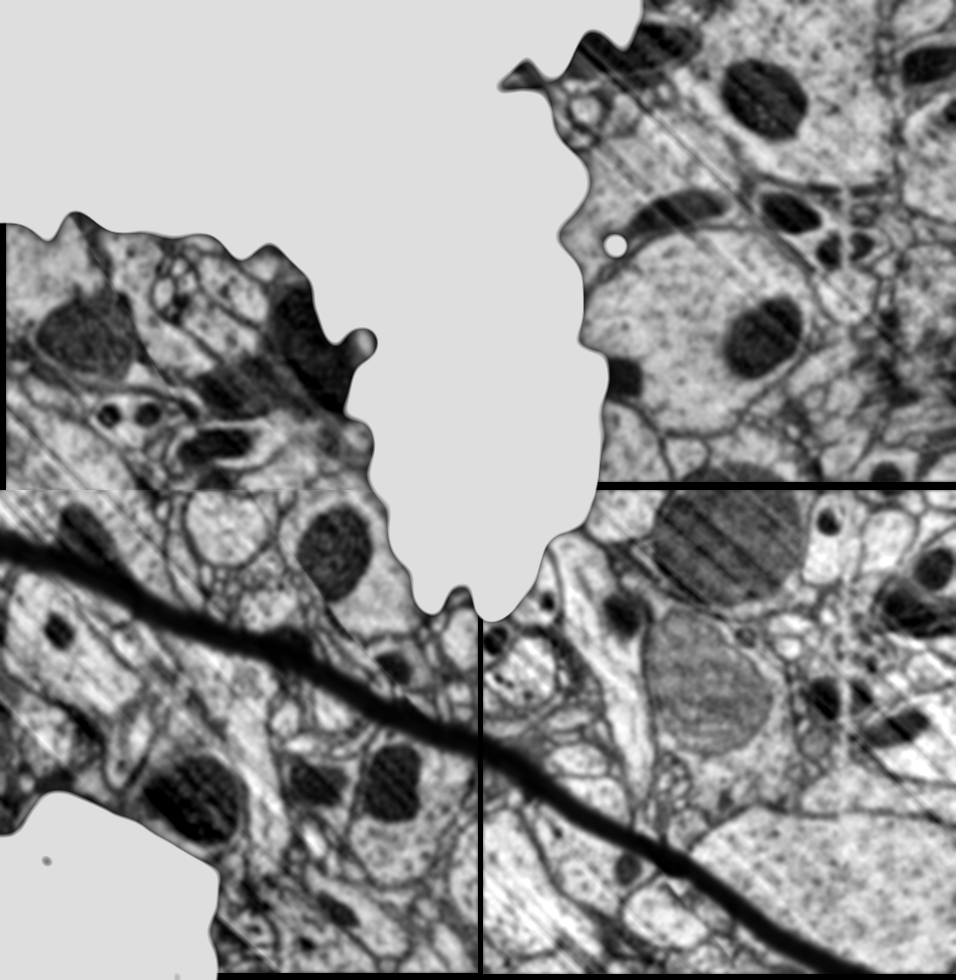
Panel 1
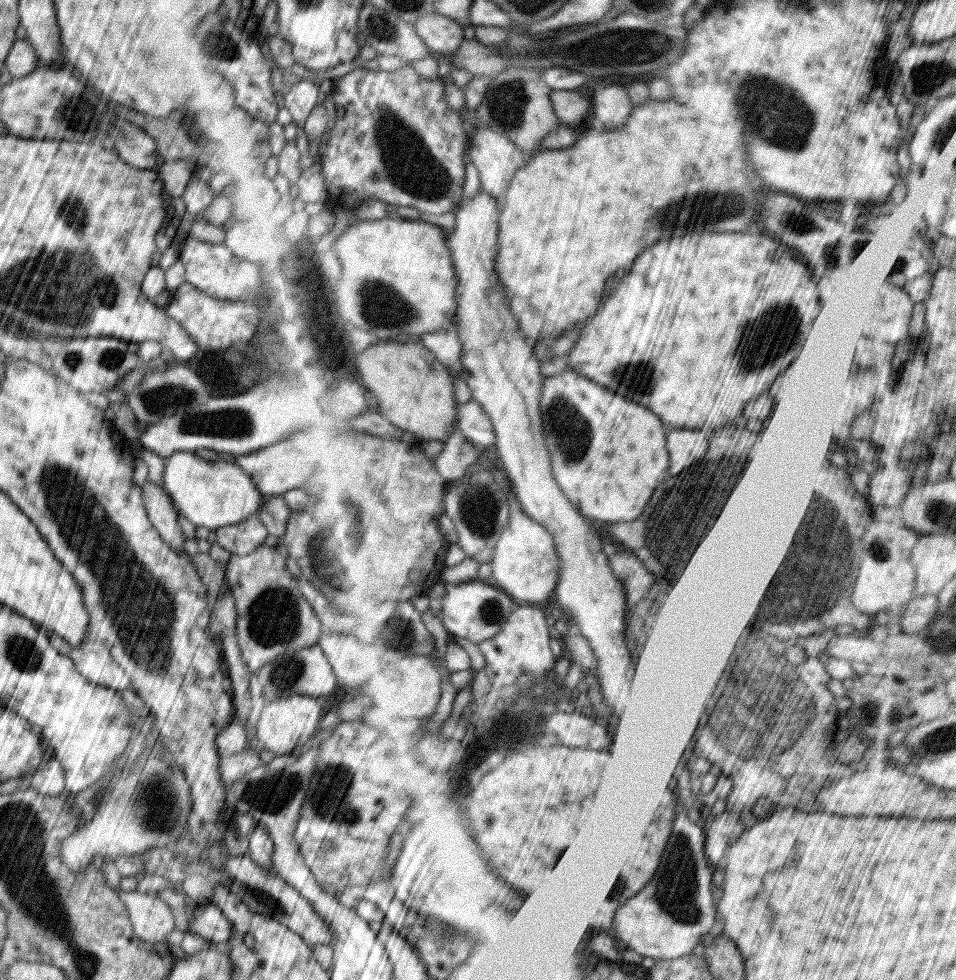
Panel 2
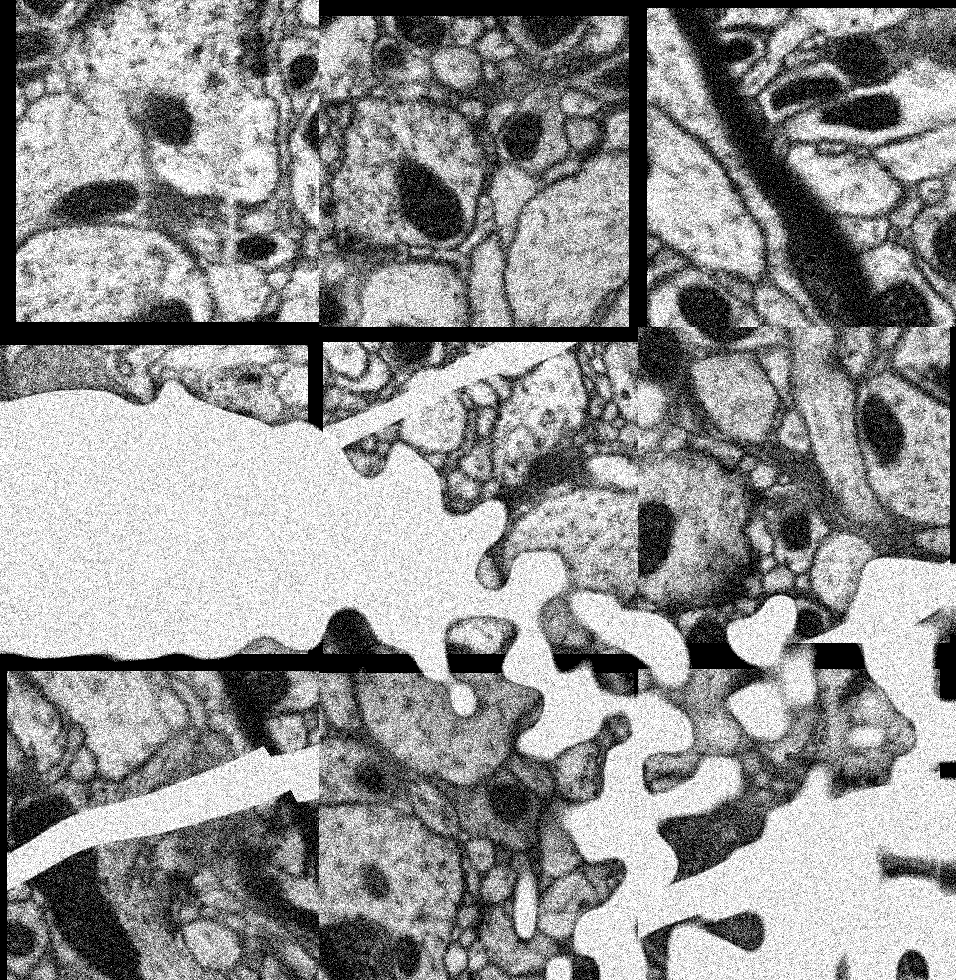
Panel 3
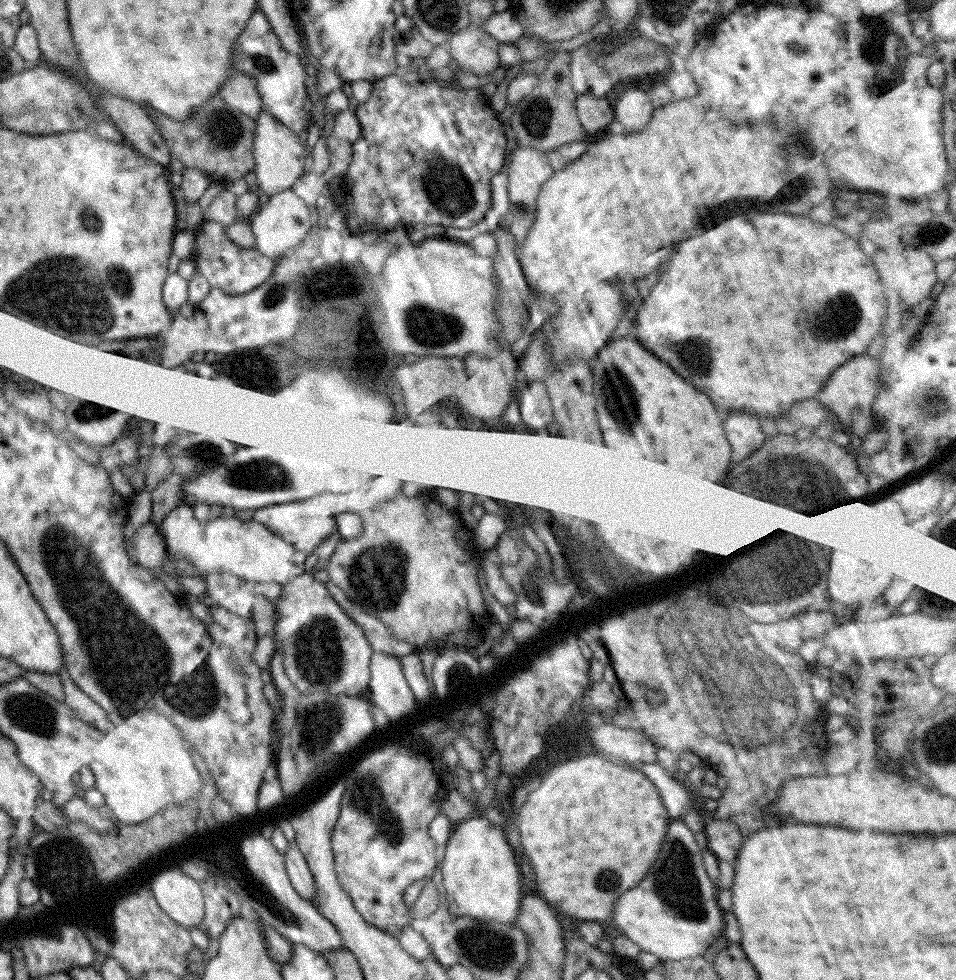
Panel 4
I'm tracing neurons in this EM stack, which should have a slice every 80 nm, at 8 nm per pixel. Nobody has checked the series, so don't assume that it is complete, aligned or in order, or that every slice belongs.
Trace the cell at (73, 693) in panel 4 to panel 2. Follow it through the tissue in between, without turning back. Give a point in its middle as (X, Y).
(91, 659)

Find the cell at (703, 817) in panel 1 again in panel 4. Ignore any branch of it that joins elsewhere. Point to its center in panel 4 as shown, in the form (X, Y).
(723, 838)

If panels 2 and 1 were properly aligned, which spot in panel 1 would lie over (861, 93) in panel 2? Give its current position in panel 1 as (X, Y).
(854, 82)

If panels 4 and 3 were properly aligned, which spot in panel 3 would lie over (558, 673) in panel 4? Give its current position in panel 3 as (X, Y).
(559, 408)

